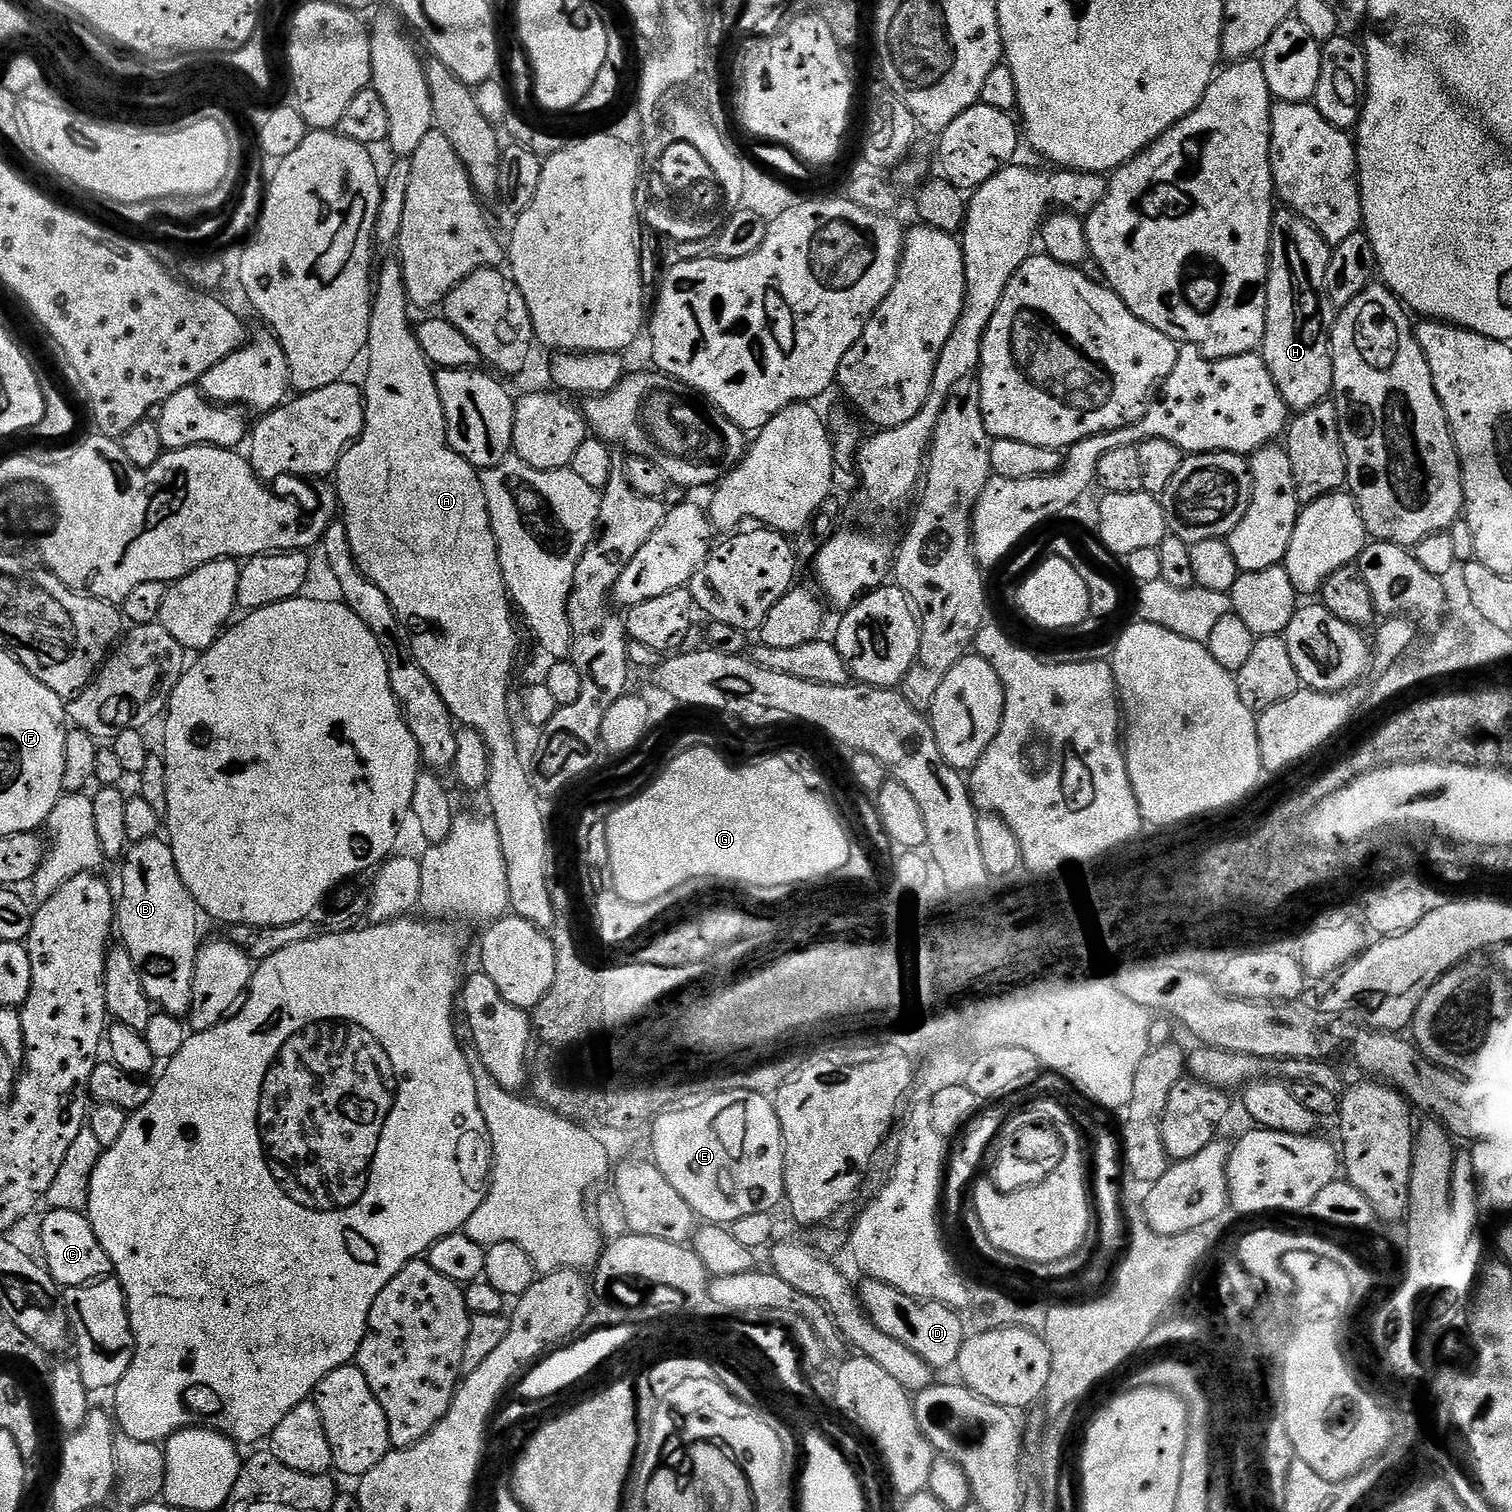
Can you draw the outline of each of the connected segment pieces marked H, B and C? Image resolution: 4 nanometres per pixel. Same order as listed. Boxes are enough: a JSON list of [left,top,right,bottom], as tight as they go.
[[1262,207,1332,413],[115,835,202,1017],[40,1210,113,1289]]

